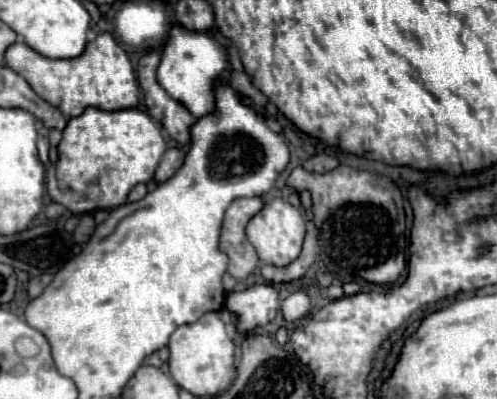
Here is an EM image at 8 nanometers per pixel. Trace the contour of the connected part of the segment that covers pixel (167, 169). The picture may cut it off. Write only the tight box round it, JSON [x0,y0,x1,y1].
[155,149,185,183]

